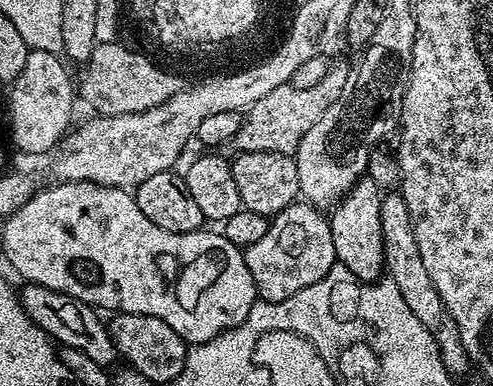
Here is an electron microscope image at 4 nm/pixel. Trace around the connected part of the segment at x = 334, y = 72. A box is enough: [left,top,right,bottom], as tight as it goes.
[232,62,351,155]

